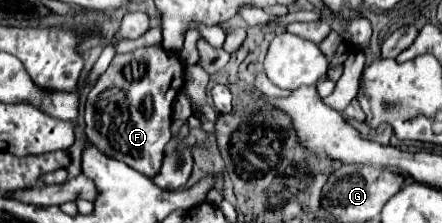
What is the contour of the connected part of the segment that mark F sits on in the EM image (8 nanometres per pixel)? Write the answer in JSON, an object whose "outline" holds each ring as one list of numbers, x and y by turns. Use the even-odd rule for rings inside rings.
{"outline":[[161,44,137,48,129,54,117,54,89,92,85,106,87,138,93,140,93,146,101,152,115,152,113,156,117,160,123,160,137,172,153,178,161,168,165,144,171,140,171,112,175,96,183,88,183,74,185,68,181,60,167,54],[129,76,135,76,133,88,127,88]]}

